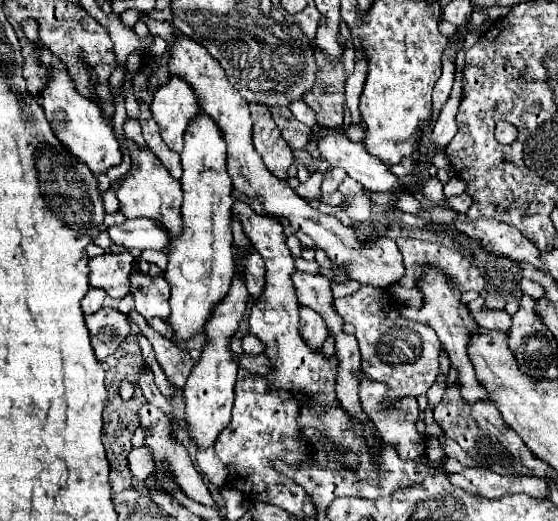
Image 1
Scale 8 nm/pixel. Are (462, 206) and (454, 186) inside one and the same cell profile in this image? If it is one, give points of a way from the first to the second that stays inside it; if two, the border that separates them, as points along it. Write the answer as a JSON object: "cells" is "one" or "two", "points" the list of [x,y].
{"cells":"two","points":[[446,198],[466,193]]}

